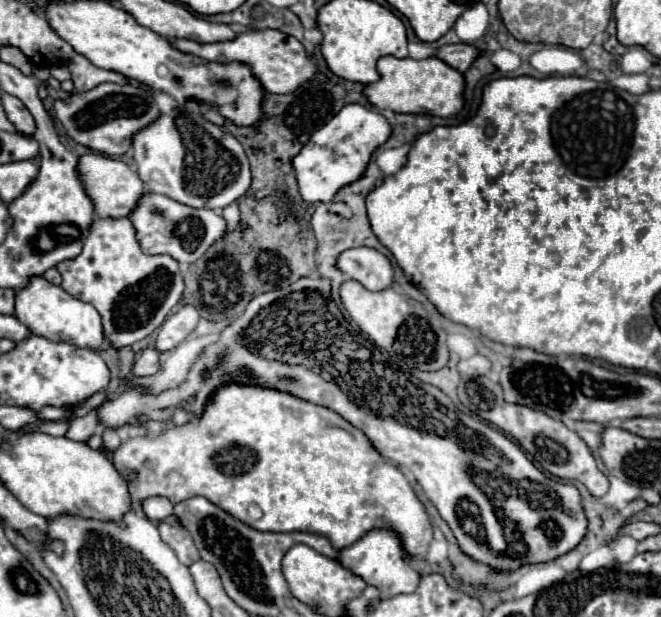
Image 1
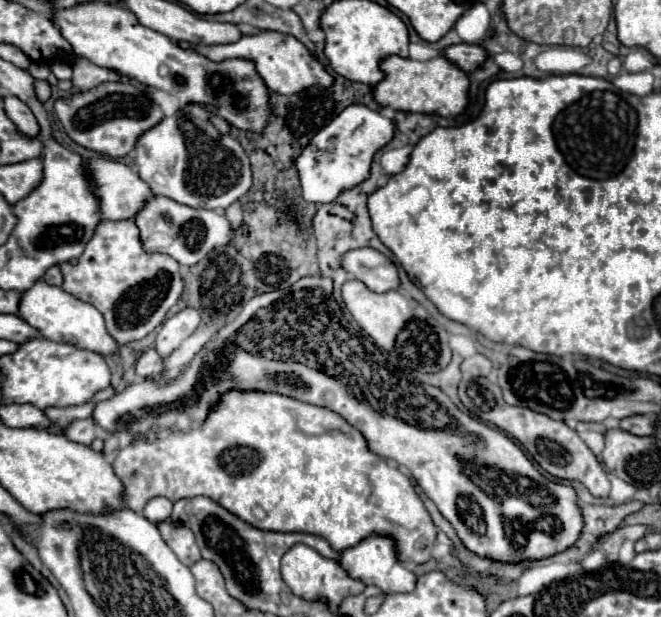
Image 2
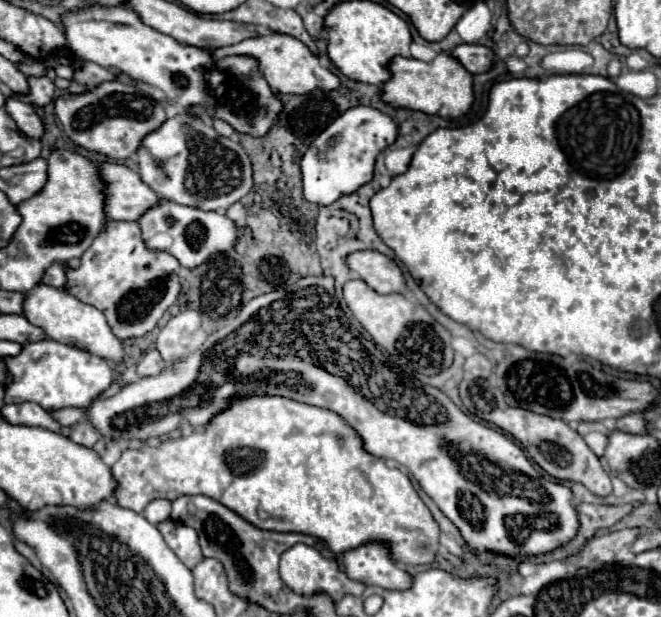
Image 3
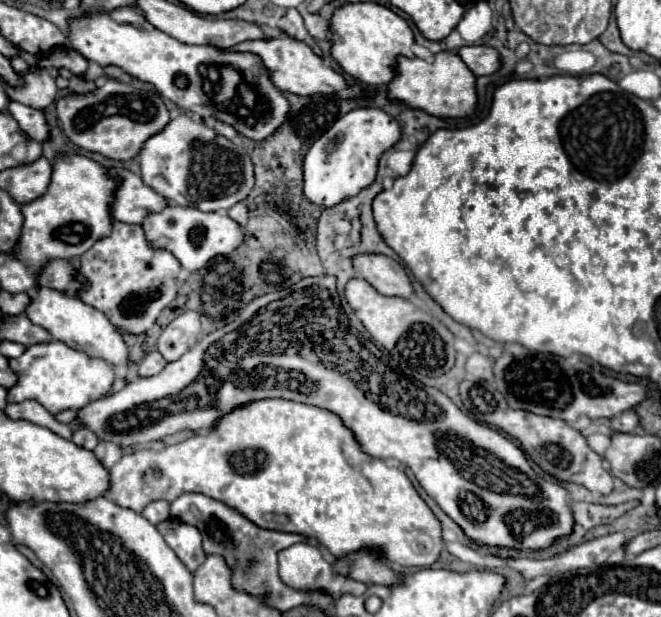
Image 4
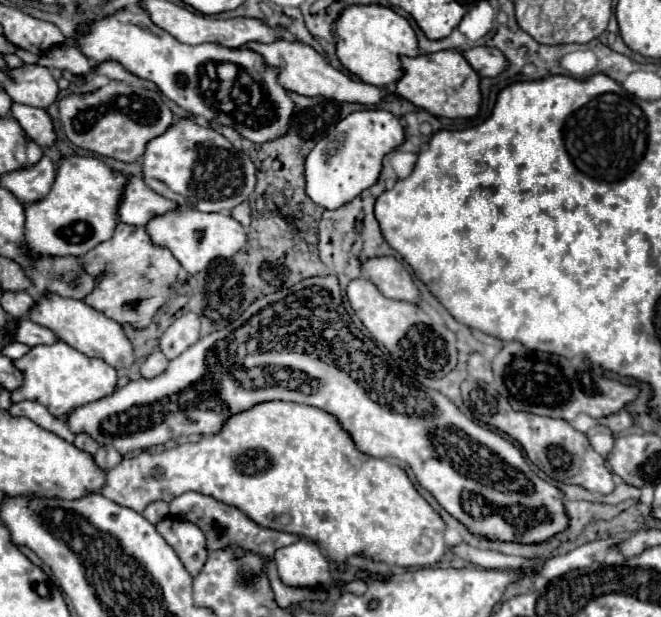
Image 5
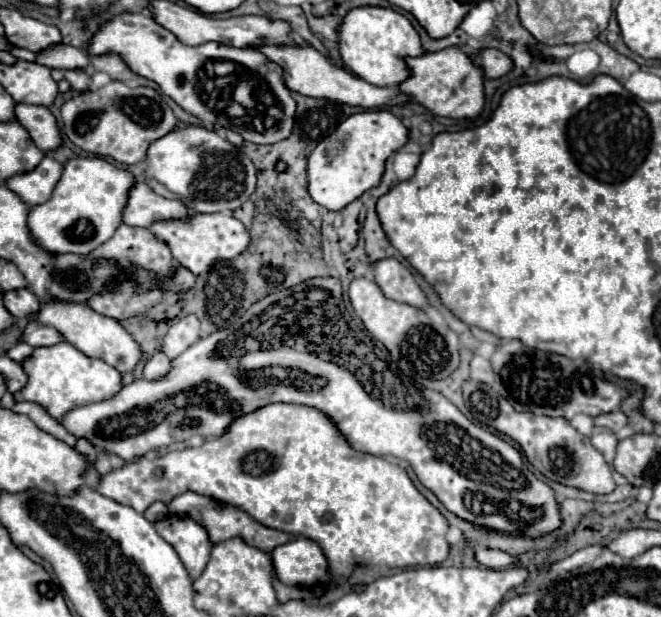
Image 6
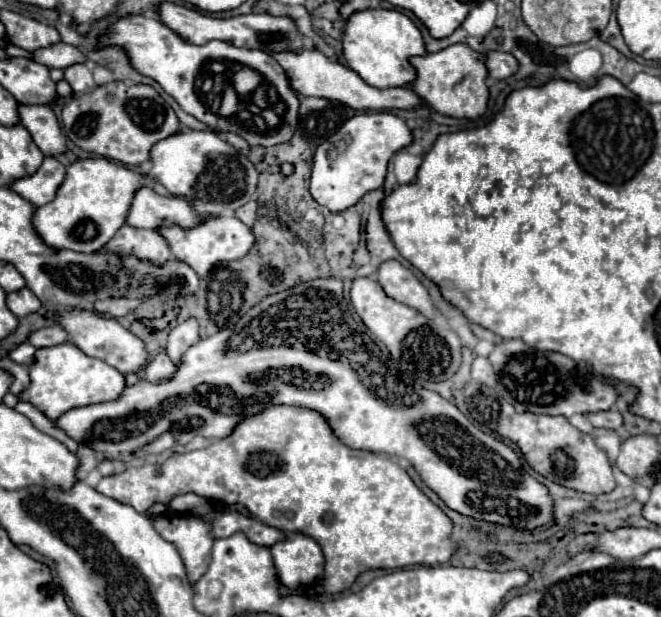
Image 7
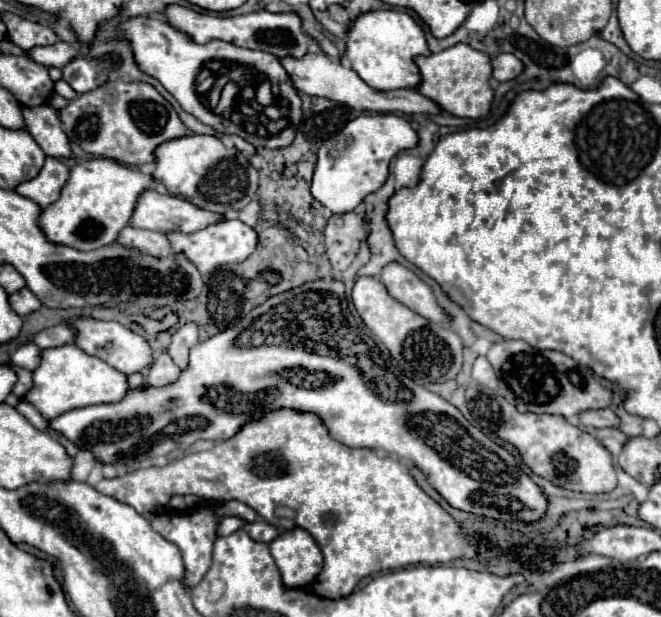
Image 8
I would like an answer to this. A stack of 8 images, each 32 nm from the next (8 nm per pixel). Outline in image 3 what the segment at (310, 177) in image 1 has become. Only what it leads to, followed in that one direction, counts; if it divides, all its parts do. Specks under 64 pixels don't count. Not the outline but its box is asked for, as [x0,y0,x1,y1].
[300,106,396,206]

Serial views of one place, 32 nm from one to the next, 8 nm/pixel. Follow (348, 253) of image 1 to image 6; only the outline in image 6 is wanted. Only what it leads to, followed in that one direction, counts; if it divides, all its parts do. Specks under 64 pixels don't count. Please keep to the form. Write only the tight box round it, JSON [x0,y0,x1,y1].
[370,258,426,308]

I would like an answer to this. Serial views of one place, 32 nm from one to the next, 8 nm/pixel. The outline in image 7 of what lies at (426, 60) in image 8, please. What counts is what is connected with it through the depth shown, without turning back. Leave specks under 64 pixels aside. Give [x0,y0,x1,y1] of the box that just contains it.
[406,44,488,118]

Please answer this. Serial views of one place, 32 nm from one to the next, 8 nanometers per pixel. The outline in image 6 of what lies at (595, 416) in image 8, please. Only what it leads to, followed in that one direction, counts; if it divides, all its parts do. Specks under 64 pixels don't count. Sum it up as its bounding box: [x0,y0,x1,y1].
[594,410,628,432]

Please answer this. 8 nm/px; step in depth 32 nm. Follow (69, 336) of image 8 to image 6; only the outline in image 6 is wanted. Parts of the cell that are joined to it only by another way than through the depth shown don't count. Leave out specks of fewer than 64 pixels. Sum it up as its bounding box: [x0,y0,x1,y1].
[22,322,62,346]

